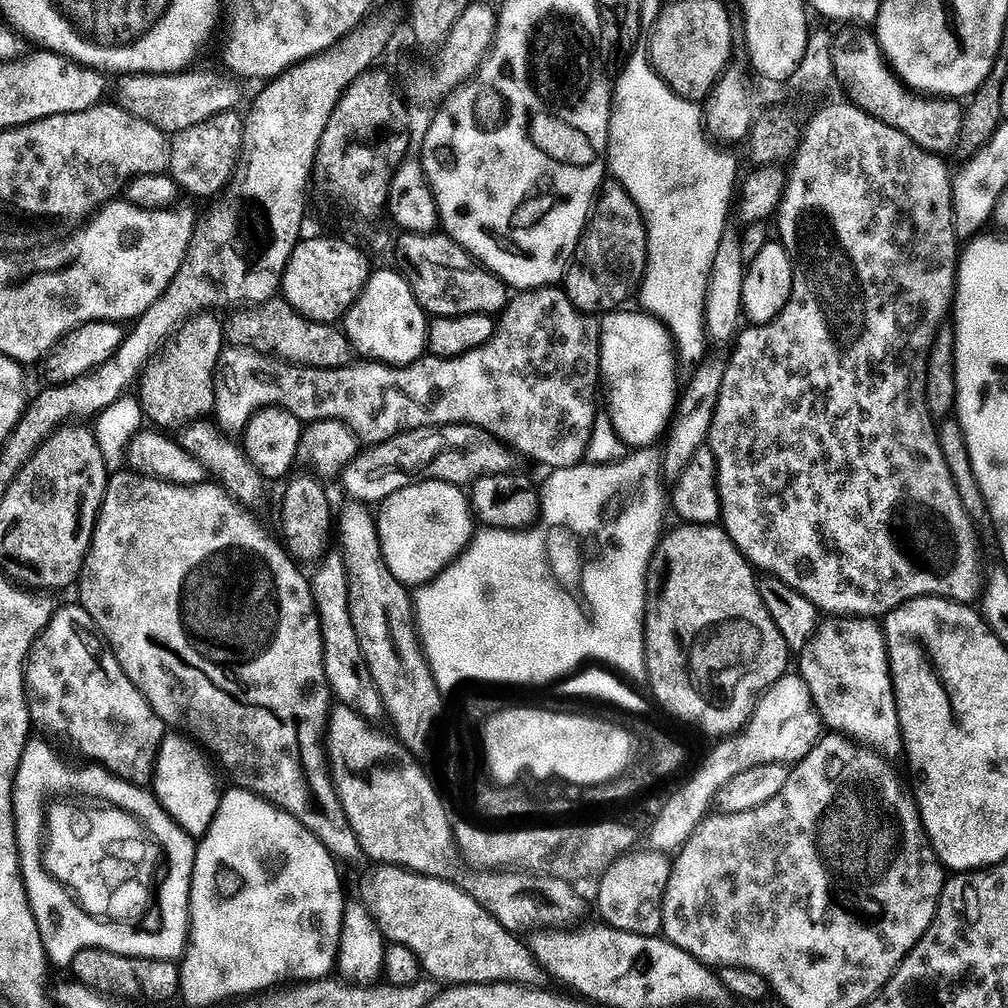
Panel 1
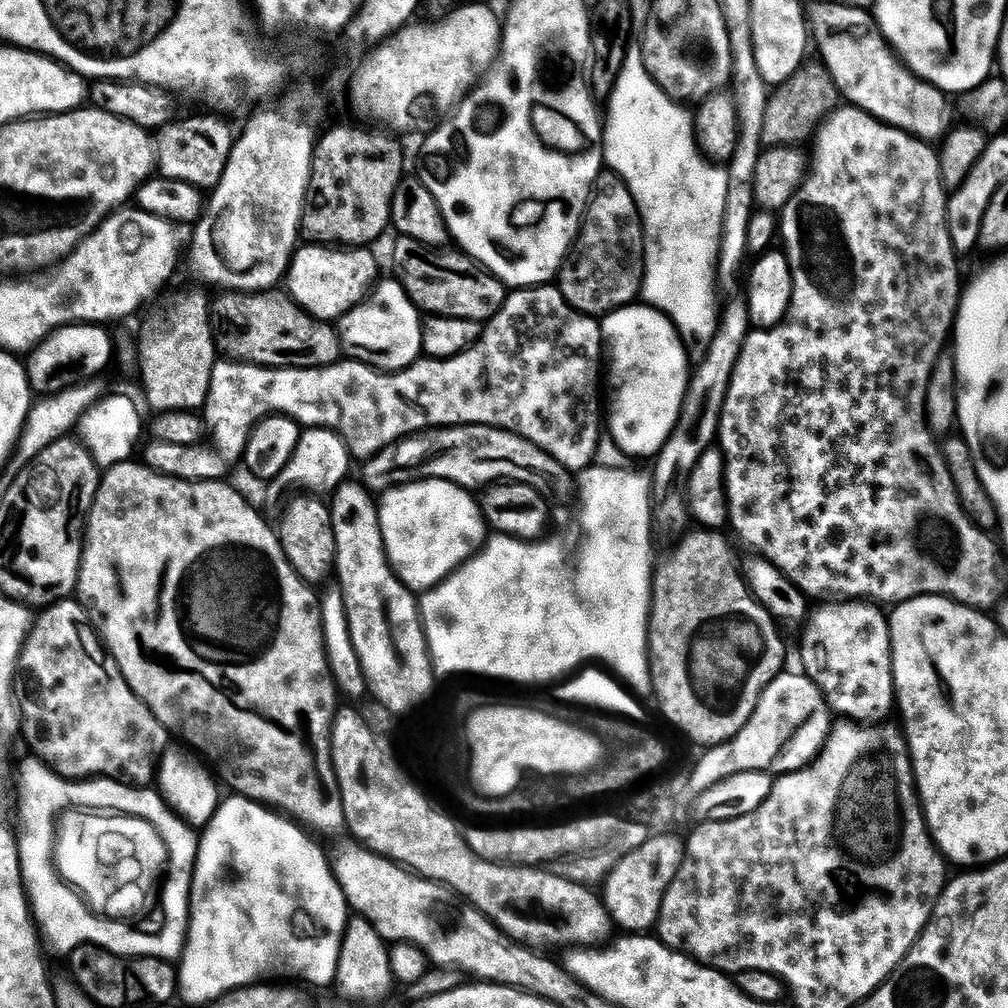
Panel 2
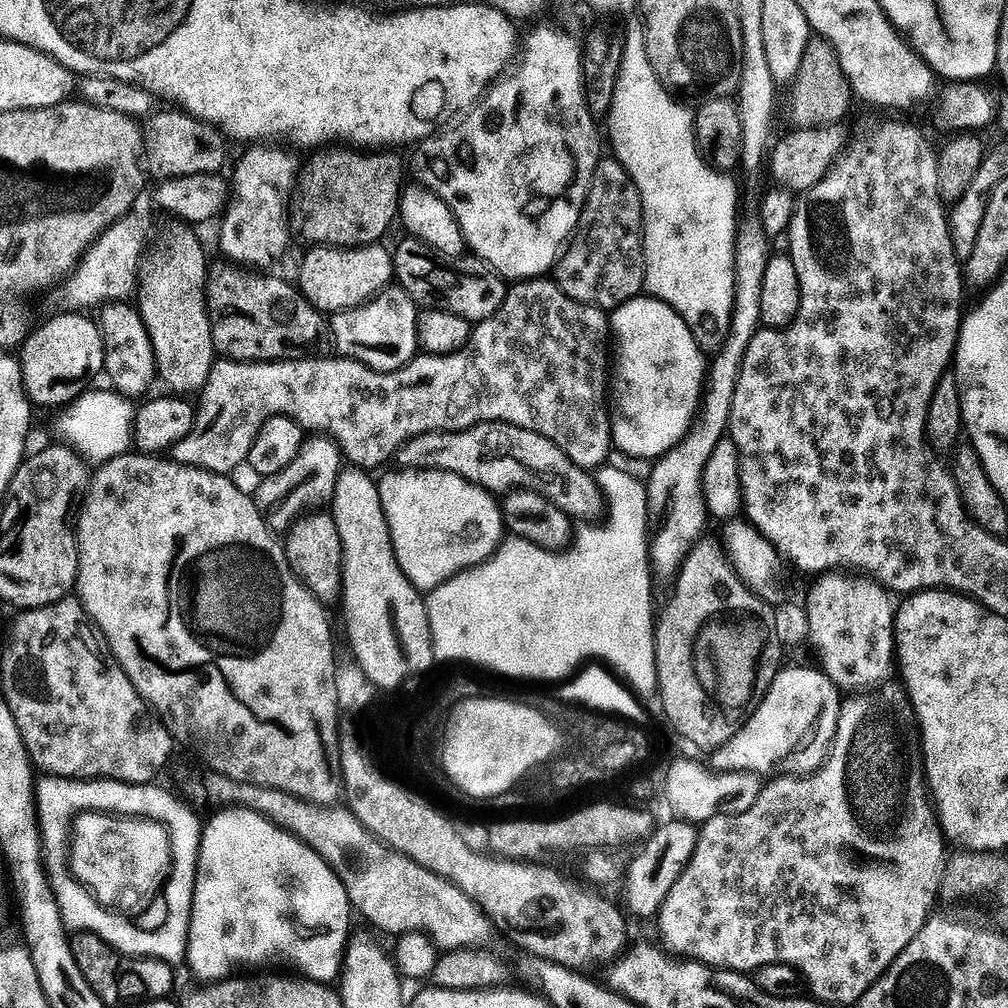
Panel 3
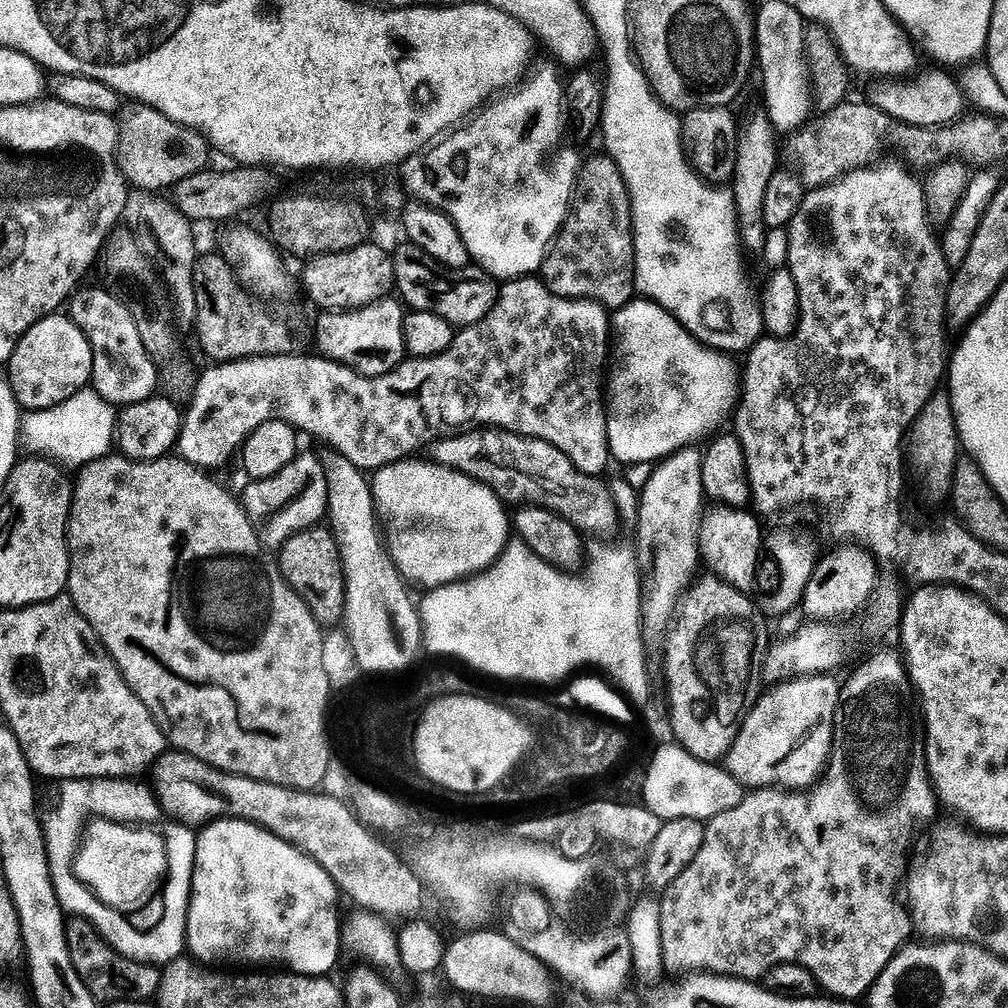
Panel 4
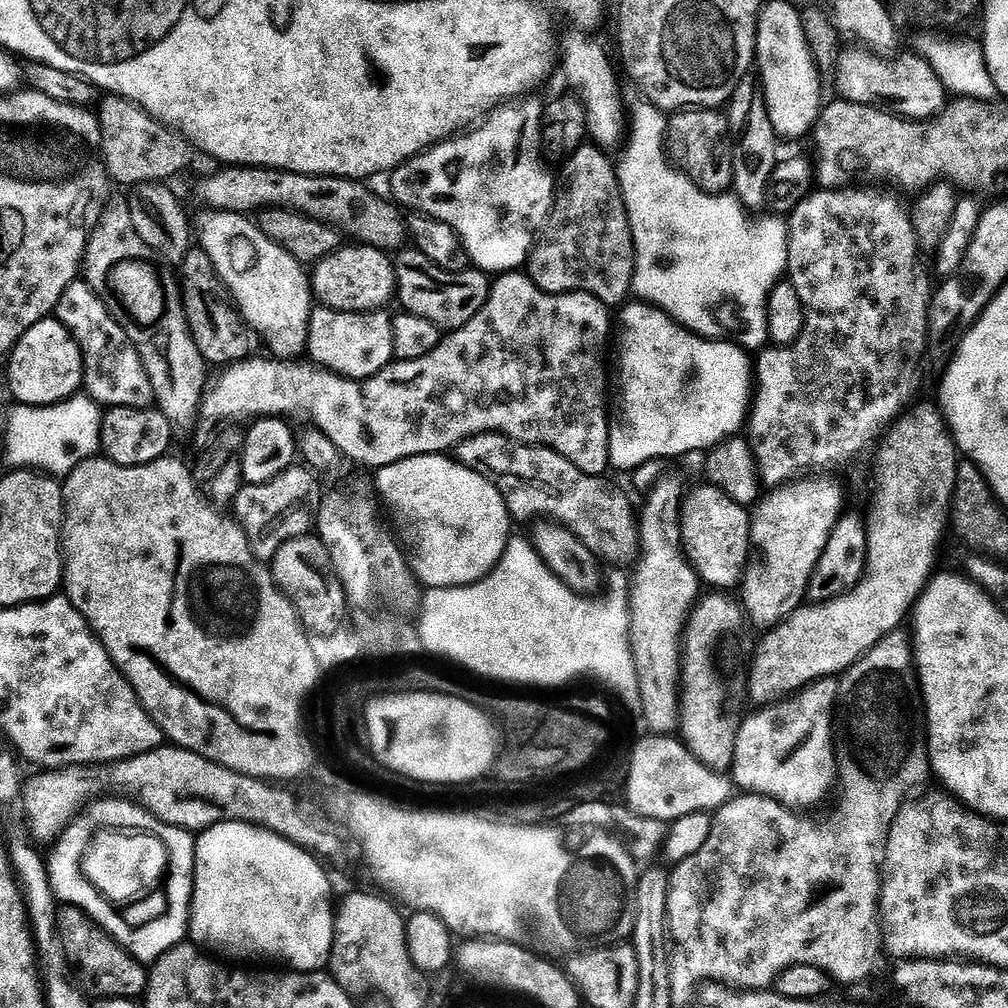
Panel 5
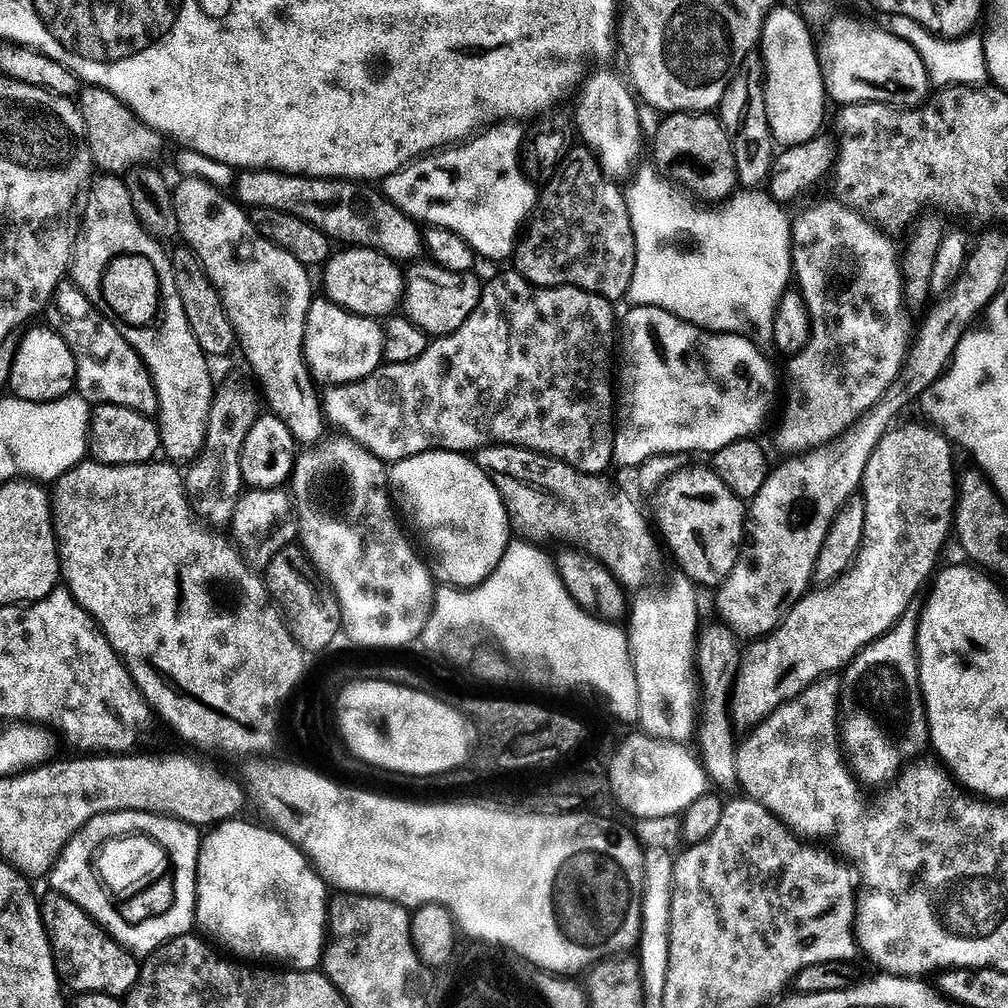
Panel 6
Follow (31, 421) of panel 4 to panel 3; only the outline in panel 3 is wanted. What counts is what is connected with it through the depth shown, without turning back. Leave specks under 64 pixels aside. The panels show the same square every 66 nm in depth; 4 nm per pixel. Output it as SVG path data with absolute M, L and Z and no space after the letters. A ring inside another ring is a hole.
M85 390L59 413L60 436L65 440L63 443L85 461L93 460L93 465L96 466L129 451L134 419L133 405L128 405L131 403L125 397L118 396L111 390L103 391Z

